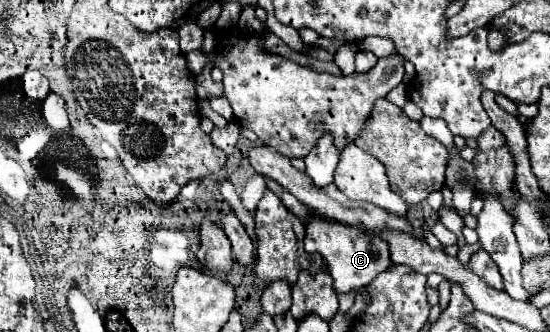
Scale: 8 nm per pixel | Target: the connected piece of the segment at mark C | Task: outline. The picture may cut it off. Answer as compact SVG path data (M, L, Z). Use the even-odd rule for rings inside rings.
M317 216L307 220L305 252L319 254L323 258L325 270L335 280L335 284L333 284L335 292L355 292L355 290L371 284L371 280L375 280L375 276L379 276L383 270L387 270L391 266L387 242L383 242L381 238L365 236L365 232L355 226L347 226L347 224L327 220L327 218L317 218Z

